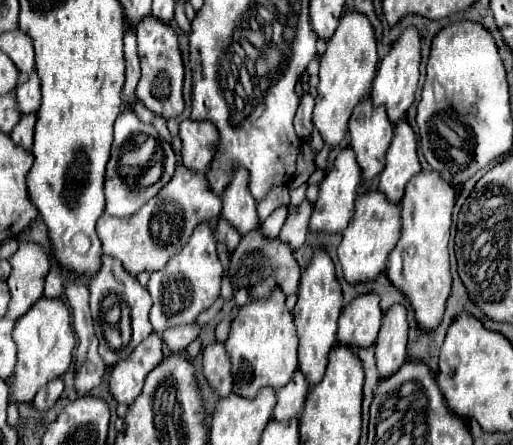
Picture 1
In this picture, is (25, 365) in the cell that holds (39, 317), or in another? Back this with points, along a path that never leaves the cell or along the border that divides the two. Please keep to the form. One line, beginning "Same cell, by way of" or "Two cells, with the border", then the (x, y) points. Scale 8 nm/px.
Same cell, by way of (32, 334)

